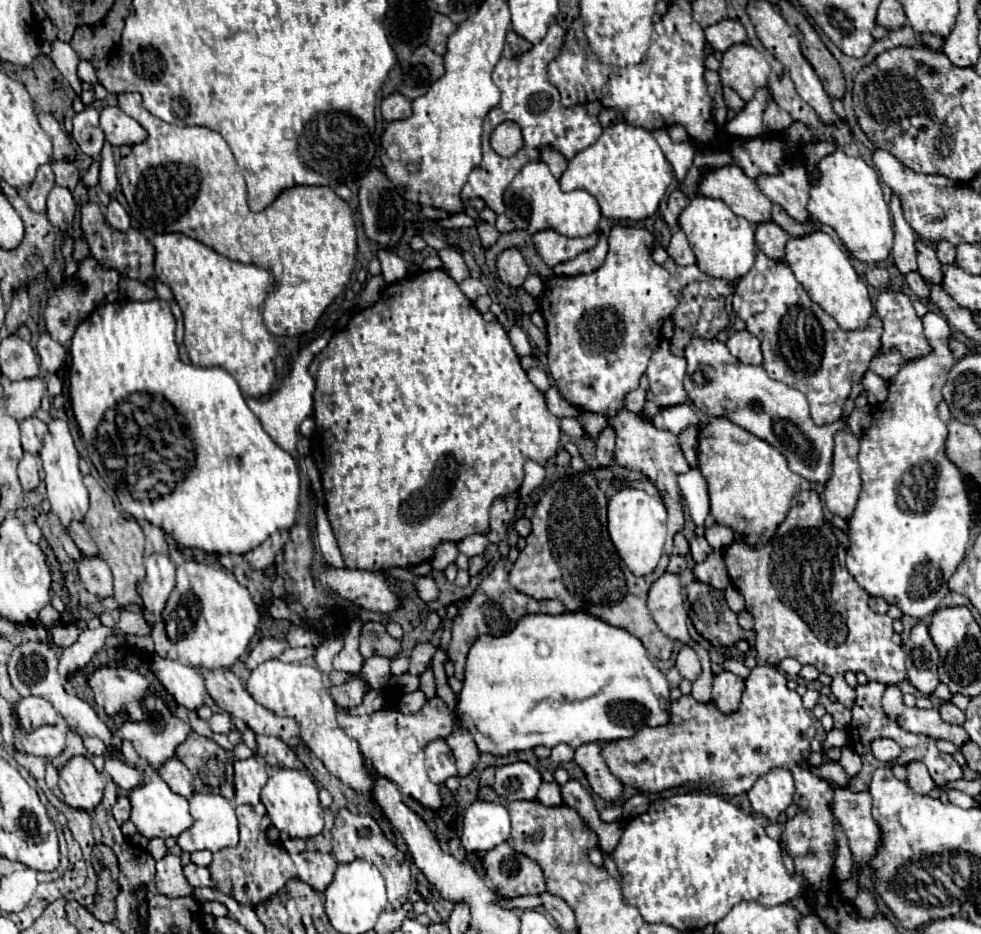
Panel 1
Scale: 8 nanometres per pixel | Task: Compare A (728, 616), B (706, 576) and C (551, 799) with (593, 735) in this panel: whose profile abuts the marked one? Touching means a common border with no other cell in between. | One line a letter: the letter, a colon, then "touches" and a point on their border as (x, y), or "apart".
A: apart
B: apart
C: apart

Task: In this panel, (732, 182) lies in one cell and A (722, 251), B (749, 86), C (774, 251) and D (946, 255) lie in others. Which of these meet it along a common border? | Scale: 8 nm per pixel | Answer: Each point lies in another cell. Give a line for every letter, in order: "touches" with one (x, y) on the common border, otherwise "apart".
A: touches (728, 206)
B: apart
C: touches (762, 221)
D: apart

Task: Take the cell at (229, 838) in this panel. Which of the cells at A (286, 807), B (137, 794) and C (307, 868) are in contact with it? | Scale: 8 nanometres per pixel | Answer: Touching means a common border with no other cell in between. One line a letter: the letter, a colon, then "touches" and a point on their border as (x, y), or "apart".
A: apart
B: touches (191, 817)
C: touches (238, 833)

